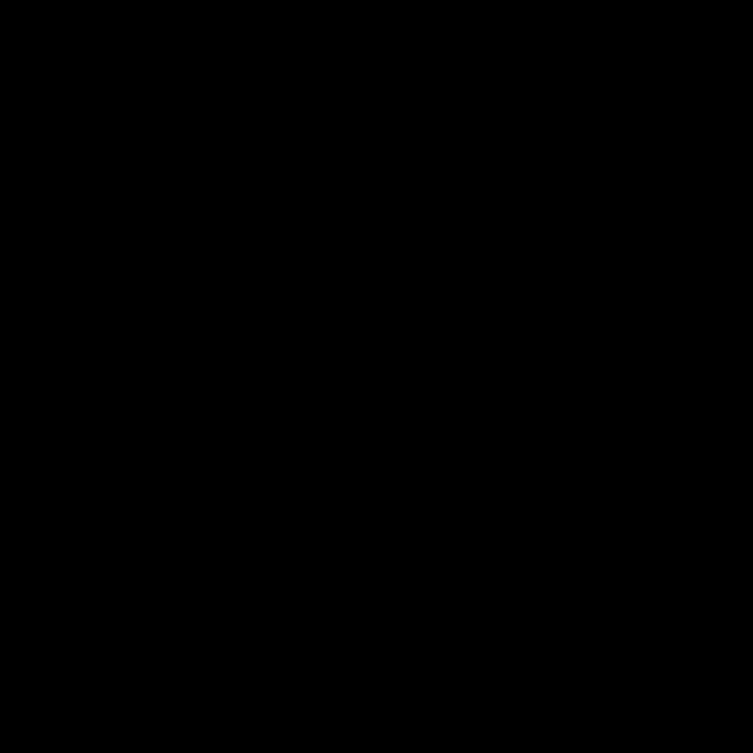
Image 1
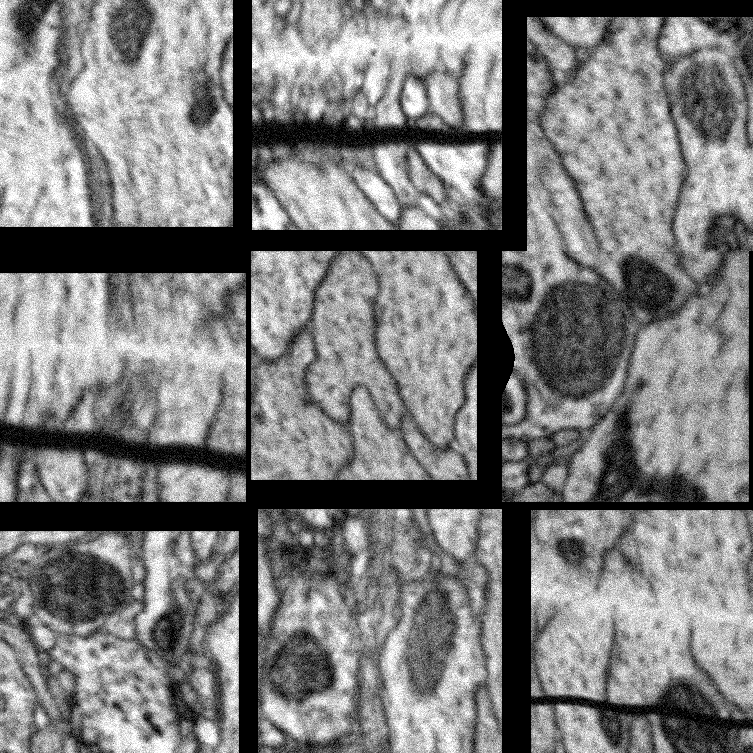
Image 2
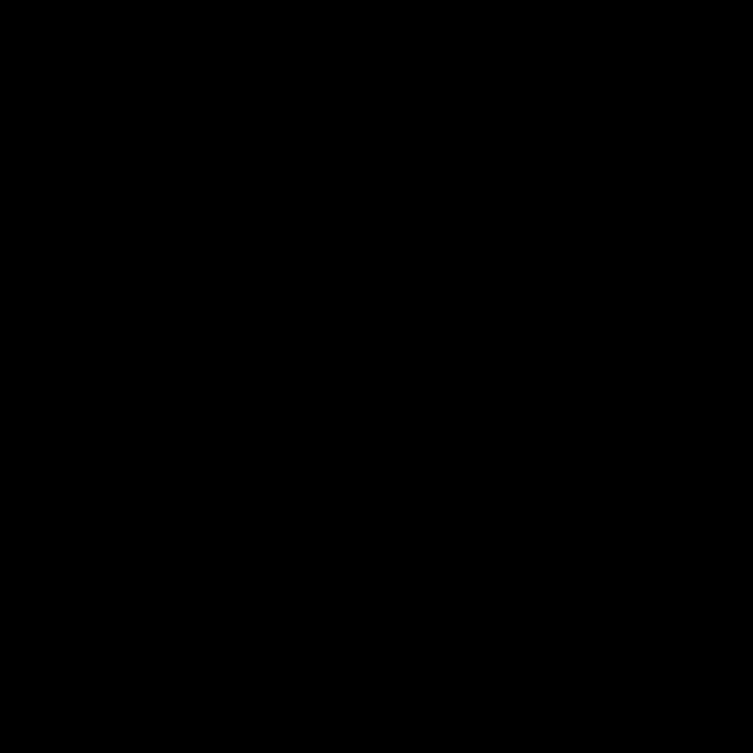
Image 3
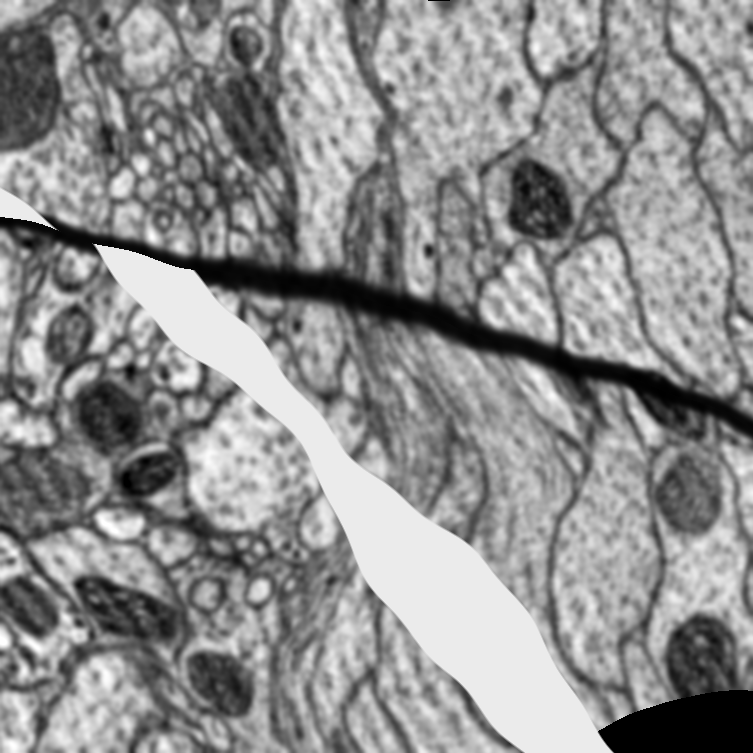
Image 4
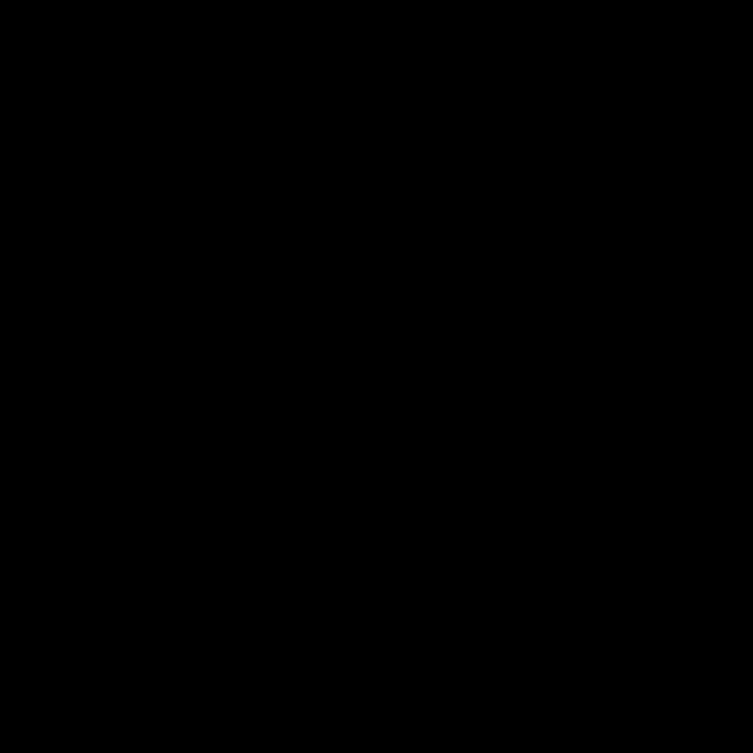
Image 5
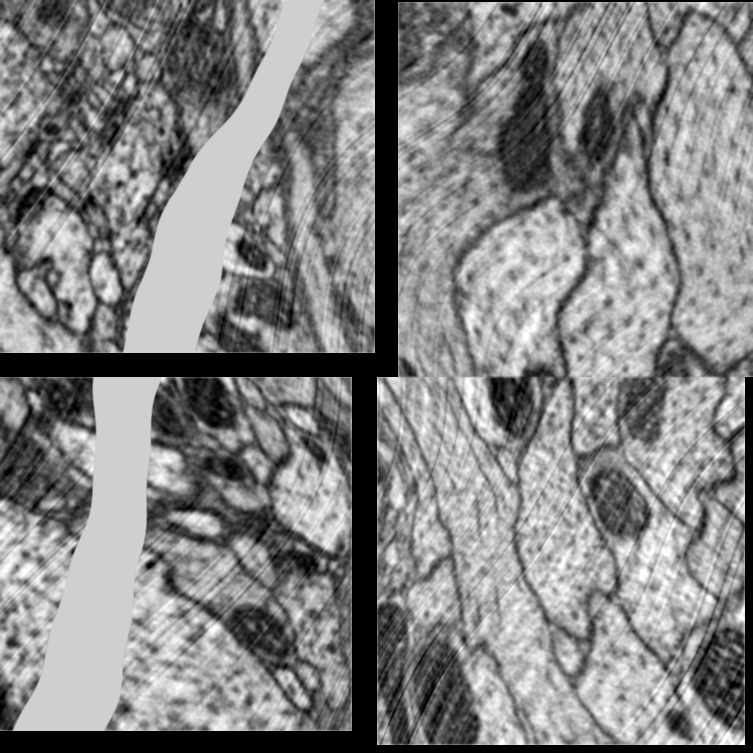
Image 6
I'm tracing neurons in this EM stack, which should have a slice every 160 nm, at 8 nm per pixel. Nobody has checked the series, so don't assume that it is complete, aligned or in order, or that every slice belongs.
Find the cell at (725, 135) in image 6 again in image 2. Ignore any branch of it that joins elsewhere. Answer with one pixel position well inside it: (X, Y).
(694, 547)

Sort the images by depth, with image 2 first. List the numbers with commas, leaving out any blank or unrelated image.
2, 4, 6

